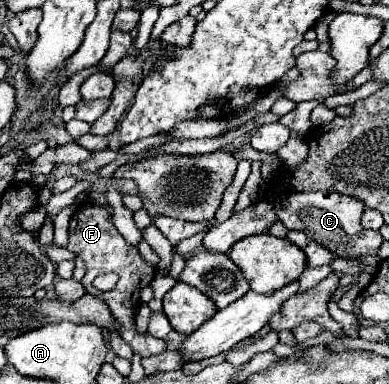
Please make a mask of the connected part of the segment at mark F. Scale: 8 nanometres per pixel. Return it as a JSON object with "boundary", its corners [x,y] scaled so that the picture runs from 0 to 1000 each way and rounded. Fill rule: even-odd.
{"boundary":[[[219,521],[213,536],[198,536],[193,557],[183,563],[177,578],[177,630],[172,630],[172,651],[183,651],[193,667],[208,667],[219,677],[224,708],[208,729],[208,740],[219,745],[219,755],[229,766],[244,766],[254,776],[270,776],[280,807],[290,813],[296,828],[311,828],[311,875],[316,885],[352,917],[362,922],[362,932],[383,932],[383,927],[409,927],[419,917],[429,917],[429,896],[424,885],[404,885],[393,875],[378,870],[357,870],[347,859],[347,813],[357,802],[357,760],[388,740],[388,729],[398,724],[398,693],[383,688],[362,656],[352,651],[352,641],[337,641],[321,630],[321,620],[301,604],[301,594],[285,578],[285,557],[275,552],[270,536],[244,531],[239,521]],[[270,708],[296,708],[306,714],[306,734],[290,755],[280,760],[260,760],[239,745],[239,729],[254,714]]]}

